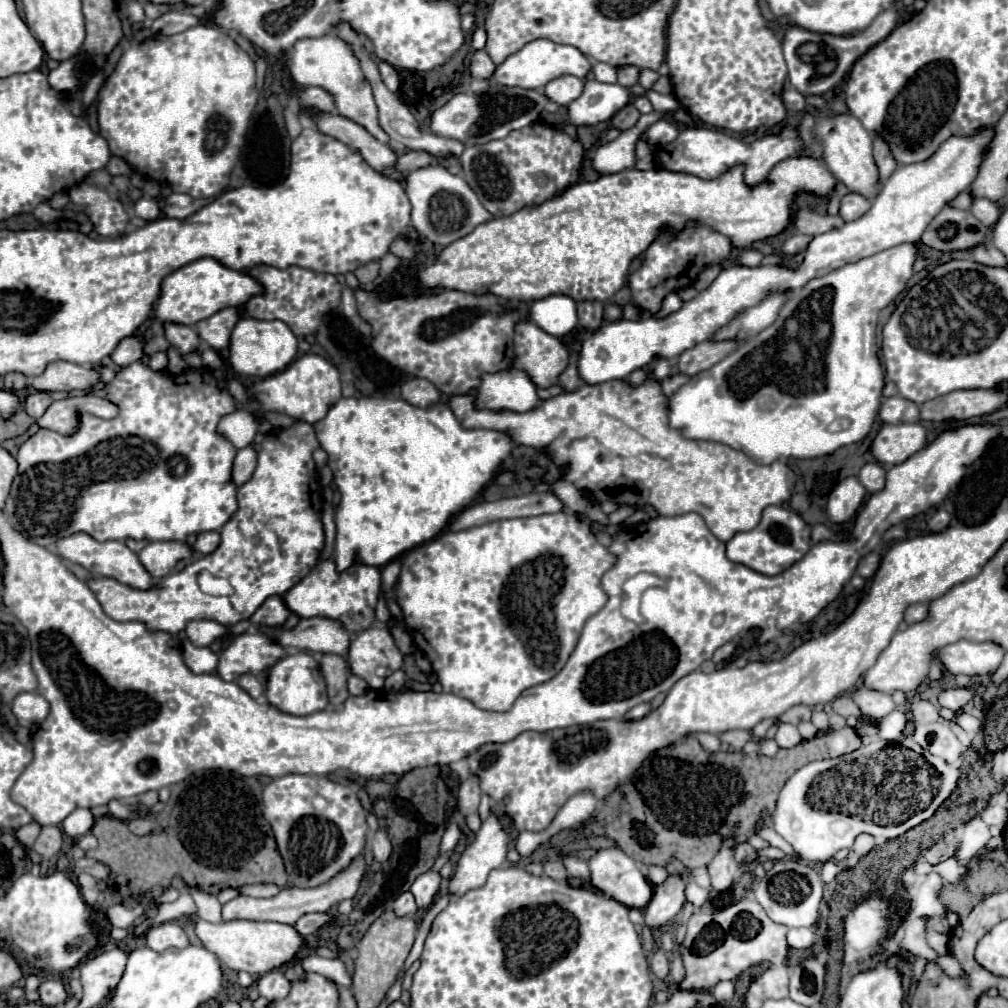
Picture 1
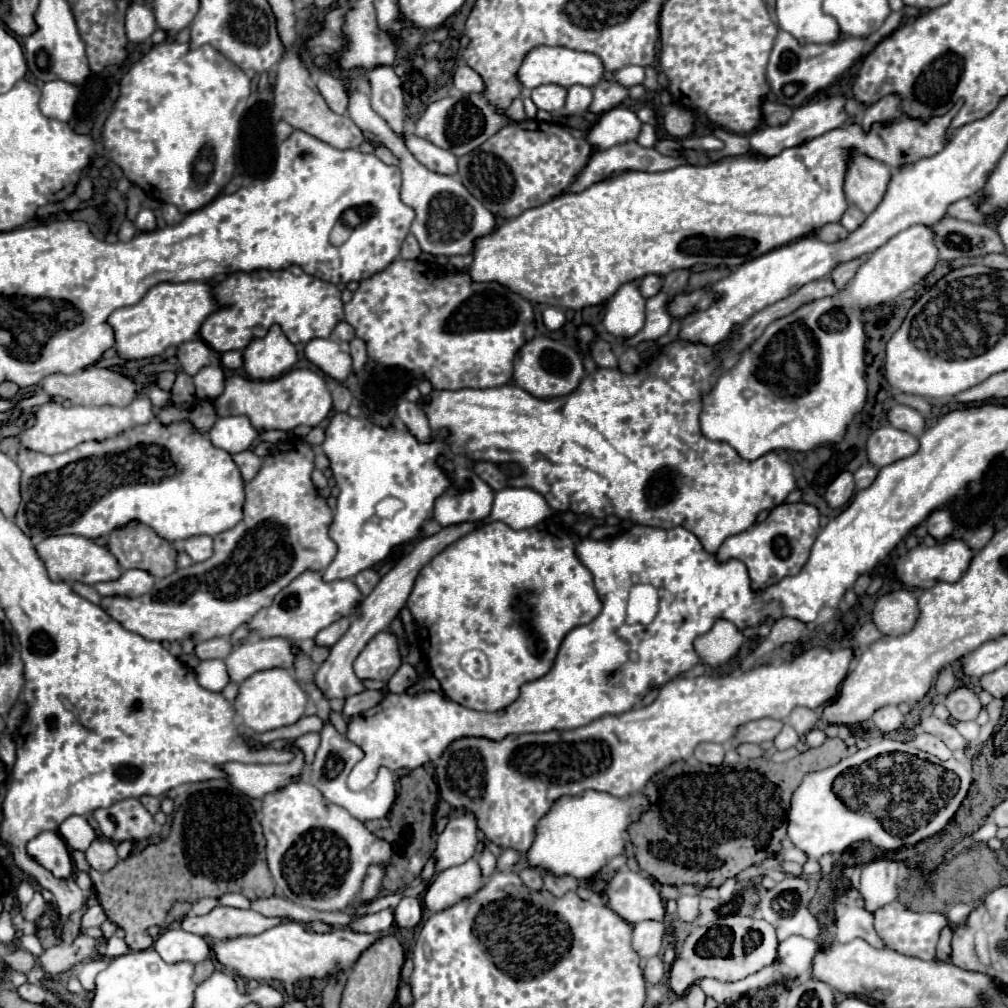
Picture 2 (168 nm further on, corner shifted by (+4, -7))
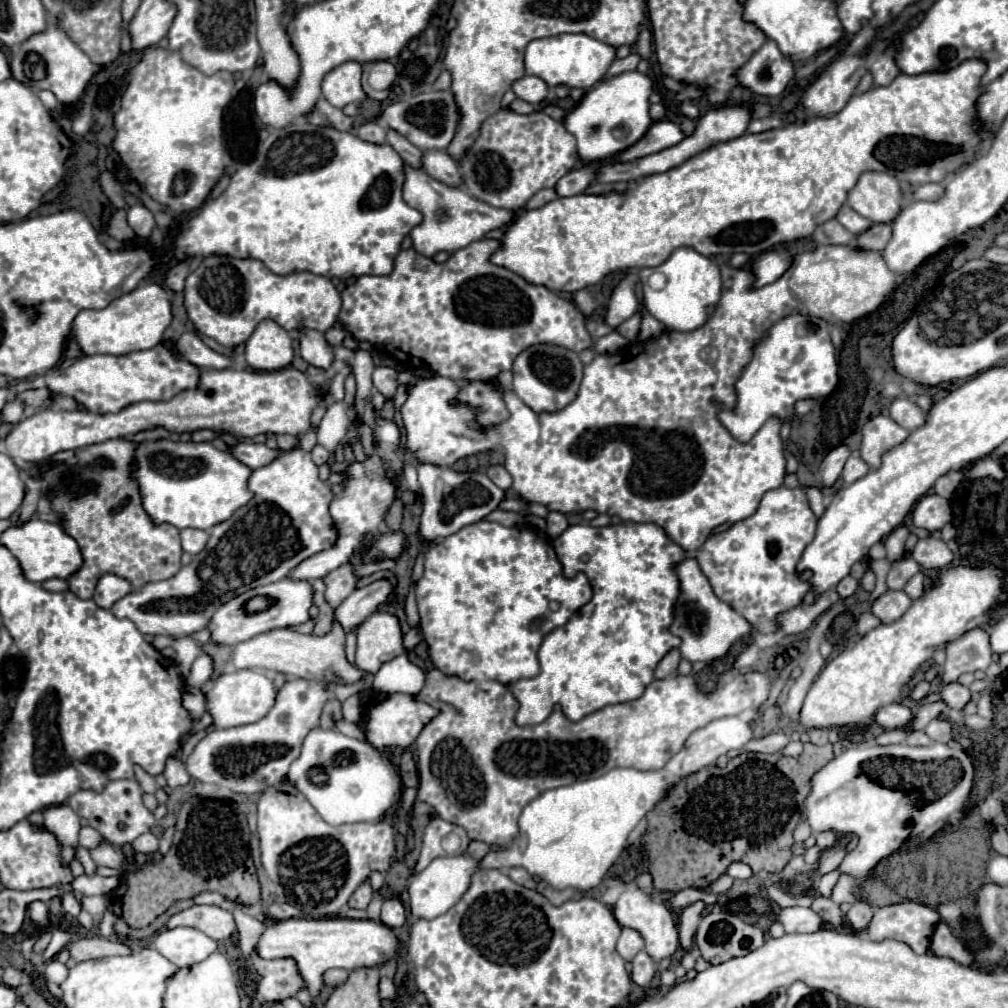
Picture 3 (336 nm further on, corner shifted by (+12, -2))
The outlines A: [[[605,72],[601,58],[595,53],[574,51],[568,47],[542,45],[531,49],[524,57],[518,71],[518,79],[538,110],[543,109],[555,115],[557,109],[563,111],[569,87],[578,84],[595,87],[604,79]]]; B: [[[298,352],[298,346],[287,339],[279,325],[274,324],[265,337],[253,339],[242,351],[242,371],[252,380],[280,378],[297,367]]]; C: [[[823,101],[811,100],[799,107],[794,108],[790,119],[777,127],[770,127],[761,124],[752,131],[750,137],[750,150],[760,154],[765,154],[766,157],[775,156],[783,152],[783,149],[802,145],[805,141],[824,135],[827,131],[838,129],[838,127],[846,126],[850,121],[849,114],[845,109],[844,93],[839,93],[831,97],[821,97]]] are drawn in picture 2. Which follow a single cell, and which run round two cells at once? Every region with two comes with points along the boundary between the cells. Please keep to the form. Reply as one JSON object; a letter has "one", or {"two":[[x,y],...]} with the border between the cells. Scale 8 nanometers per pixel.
{"A":{"two":[[567,89],[559,84],[545,83],[534,86],[528,92]]},"B":"one","C":"one"}

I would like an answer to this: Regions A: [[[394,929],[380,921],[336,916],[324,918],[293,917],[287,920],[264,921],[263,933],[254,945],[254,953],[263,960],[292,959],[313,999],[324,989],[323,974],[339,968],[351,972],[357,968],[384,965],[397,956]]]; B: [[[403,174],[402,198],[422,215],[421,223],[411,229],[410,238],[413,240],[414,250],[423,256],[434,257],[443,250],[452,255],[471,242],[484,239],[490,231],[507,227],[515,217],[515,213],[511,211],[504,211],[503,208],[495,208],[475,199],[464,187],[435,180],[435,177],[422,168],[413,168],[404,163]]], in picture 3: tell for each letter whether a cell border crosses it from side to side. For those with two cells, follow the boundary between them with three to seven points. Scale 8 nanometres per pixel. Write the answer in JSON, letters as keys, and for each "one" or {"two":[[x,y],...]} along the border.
{"A":"one","B":"one"}

